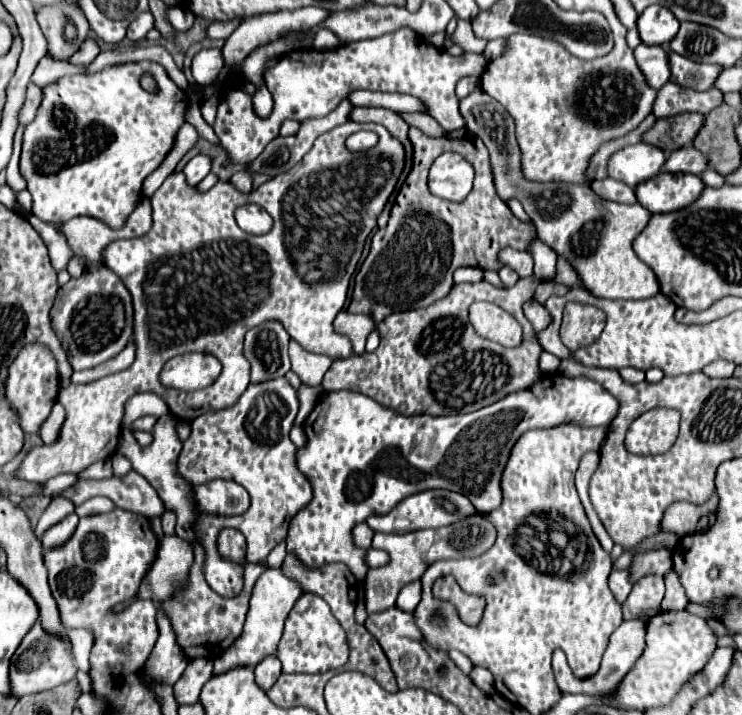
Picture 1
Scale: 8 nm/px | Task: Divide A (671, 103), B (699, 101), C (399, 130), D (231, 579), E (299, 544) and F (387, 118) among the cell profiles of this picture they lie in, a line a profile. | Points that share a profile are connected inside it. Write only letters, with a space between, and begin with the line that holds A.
A B
C F
D
E

